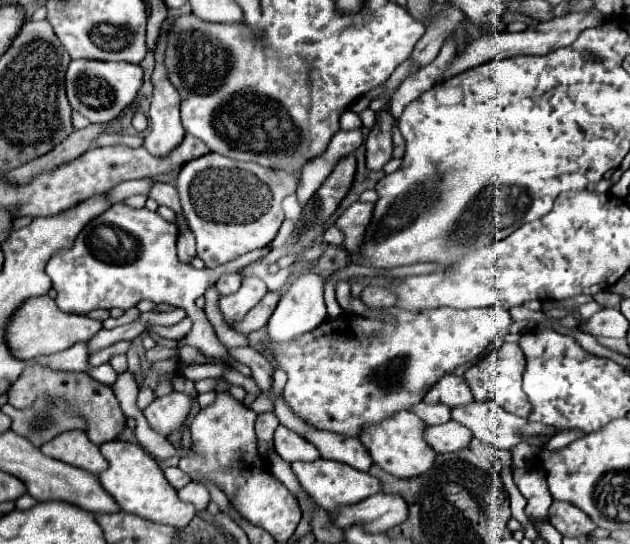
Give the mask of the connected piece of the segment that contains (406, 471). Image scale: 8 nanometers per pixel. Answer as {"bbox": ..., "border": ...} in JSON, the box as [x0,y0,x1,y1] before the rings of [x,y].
{"bbox":[360,410,436,478],"border":[[[402,410],[392,418],[380,422],[378,426],[368,426],[368,430],[360,436],[360,440],[370,452],[376,466],[382,466],[382,470],[394,474],[396,478],[414,478],[414,474],[424,474],[426,470],[430,470],[436,458],[436,452],[430,450],[430,446],[426,446],[422,430],[426,430],[426,424],[416,414]]]}

